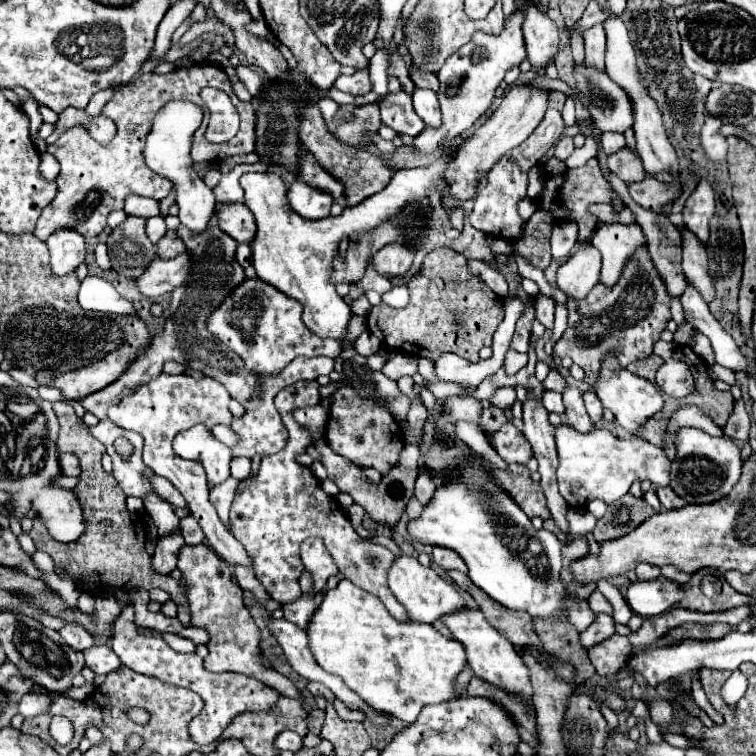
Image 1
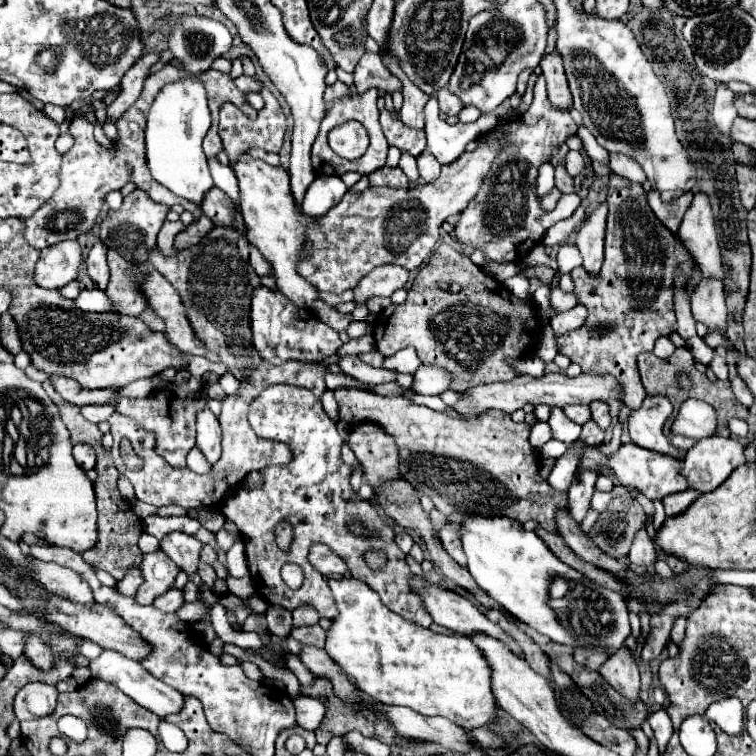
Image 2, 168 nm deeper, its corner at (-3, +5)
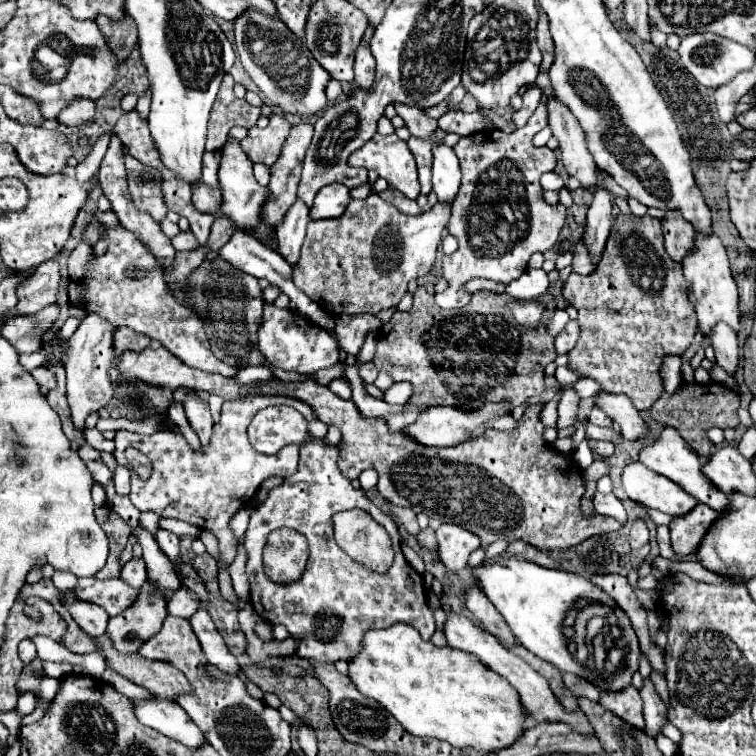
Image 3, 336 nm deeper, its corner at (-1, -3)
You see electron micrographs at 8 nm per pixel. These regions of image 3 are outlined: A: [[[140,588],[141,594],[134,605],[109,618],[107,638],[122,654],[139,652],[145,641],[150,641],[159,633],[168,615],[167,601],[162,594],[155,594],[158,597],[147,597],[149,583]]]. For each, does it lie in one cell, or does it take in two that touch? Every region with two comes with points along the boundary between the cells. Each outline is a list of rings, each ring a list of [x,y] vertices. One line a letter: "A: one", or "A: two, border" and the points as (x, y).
A: one

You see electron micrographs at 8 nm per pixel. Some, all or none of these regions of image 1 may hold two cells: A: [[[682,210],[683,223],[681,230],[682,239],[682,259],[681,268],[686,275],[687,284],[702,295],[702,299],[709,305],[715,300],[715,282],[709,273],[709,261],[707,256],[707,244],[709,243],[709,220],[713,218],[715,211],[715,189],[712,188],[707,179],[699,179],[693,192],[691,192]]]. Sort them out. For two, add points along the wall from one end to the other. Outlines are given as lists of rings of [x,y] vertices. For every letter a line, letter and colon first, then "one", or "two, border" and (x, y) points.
A: two, border (683, 229), (689, 230), (706, 247)

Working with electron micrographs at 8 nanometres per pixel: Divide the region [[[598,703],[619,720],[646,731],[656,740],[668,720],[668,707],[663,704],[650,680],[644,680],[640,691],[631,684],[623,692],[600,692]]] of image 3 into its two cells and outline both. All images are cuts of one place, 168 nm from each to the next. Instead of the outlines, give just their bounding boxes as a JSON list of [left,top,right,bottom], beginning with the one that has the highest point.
[[640,680,668,740],[598,684,646,731]]

